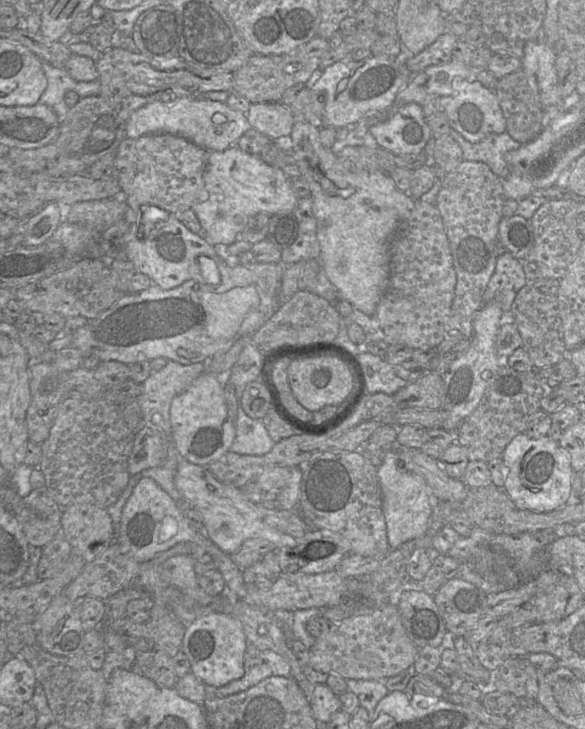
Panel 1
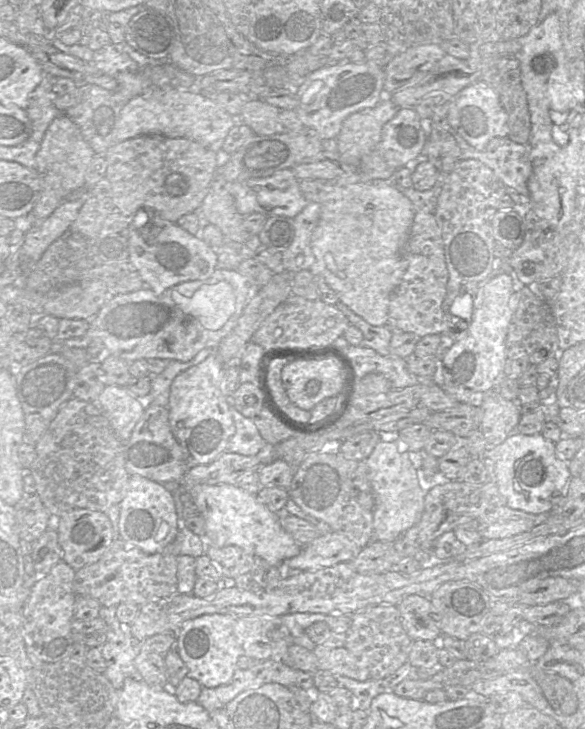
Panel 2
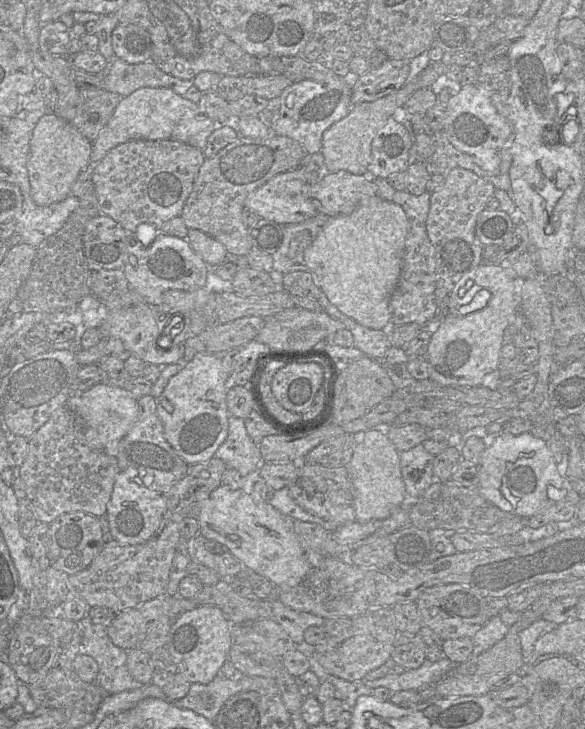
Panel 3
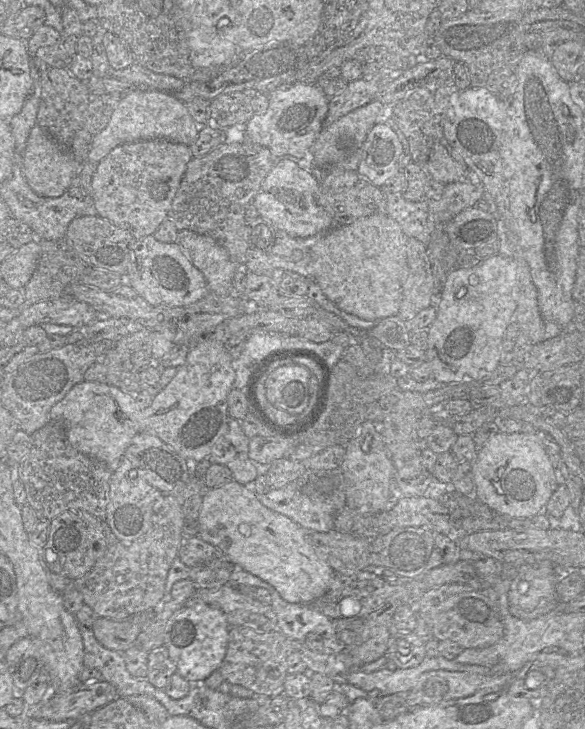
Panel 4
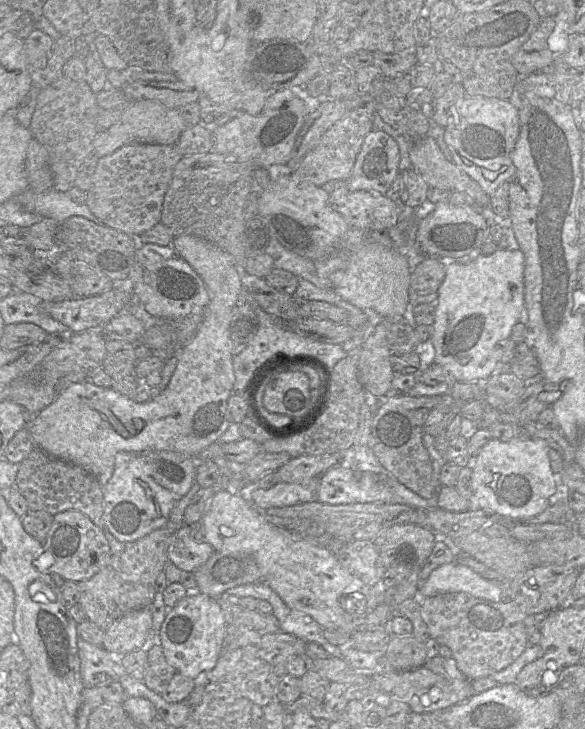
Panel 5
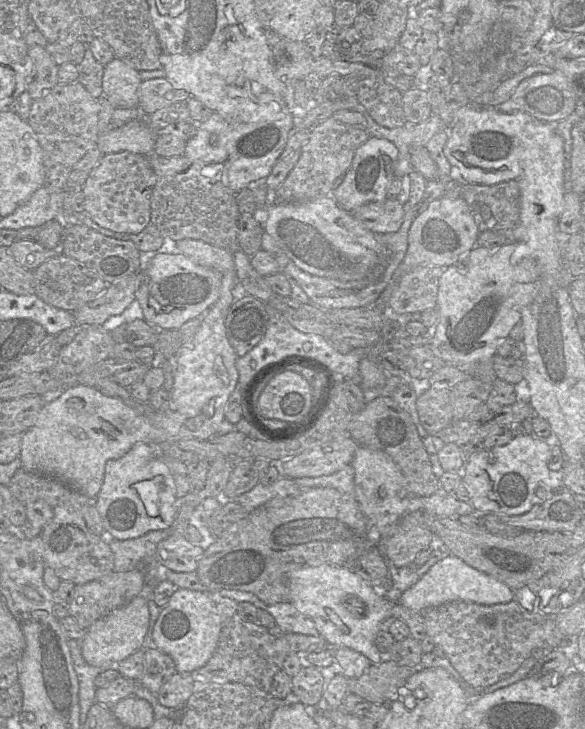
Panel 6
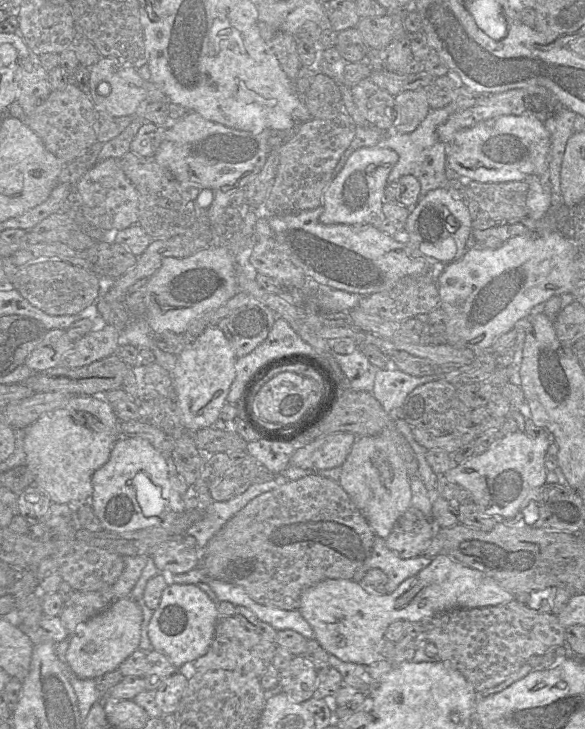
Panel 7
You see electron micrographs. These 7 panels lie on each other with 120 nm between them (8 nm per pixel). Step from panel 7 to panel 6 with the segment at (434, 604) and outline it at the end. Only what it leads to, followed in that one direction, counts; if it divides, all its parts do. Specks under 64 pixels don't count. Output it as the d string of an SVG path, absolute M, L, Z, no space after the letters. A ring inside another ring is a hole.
M448 554L407 589L398 602L412 611L423 613L426 610L453 601L480 605L505 604L513 601L513 594L504 583L469 566L462 559ZM322 564L319 566L303 566L290 573L288 580L289 599L294 607L303 615L313 620L319 635L333 647L347 647L366 656L373 664L383 661L383 655L377 650L374 640L377 632L387 627L391 620L391 610L395 603L385 599L381 593L368 585L349 566Z

